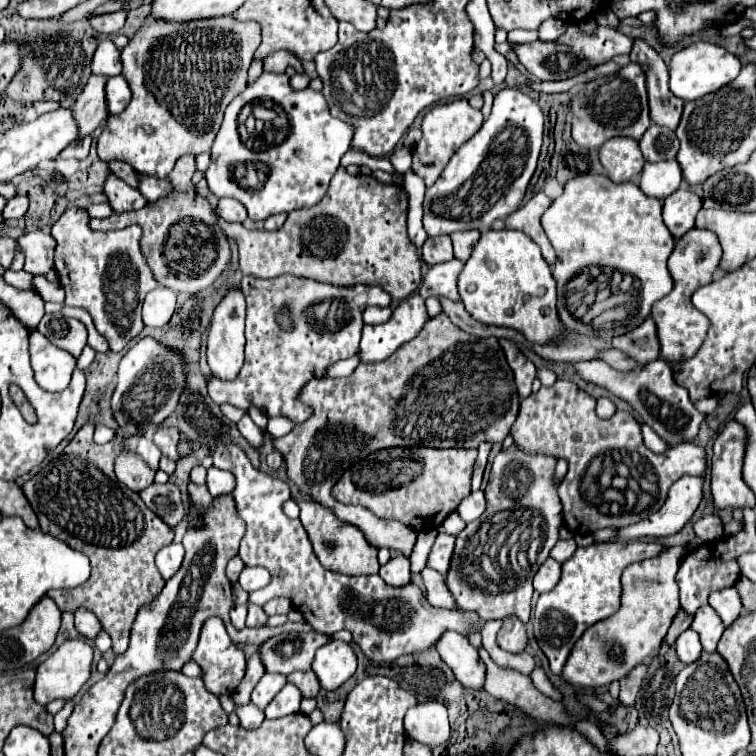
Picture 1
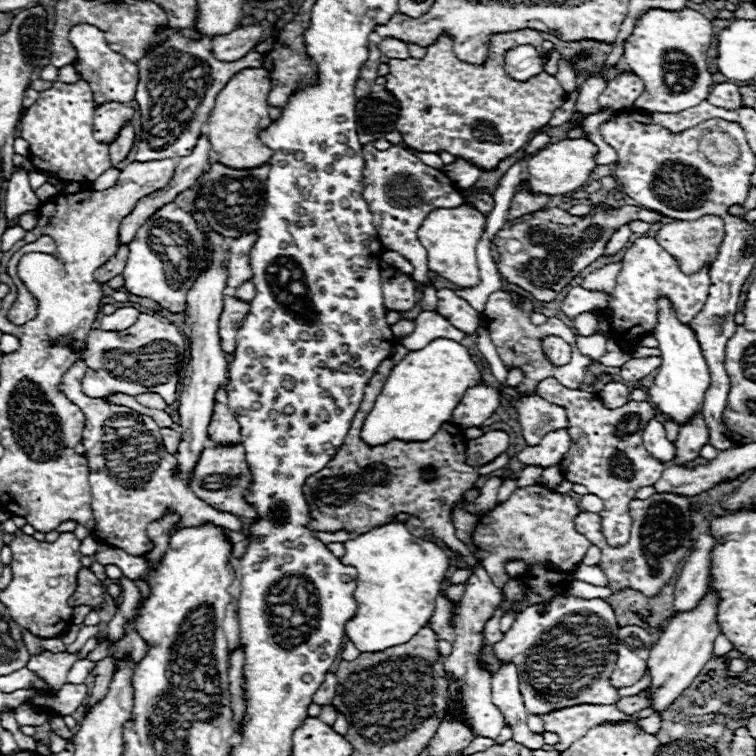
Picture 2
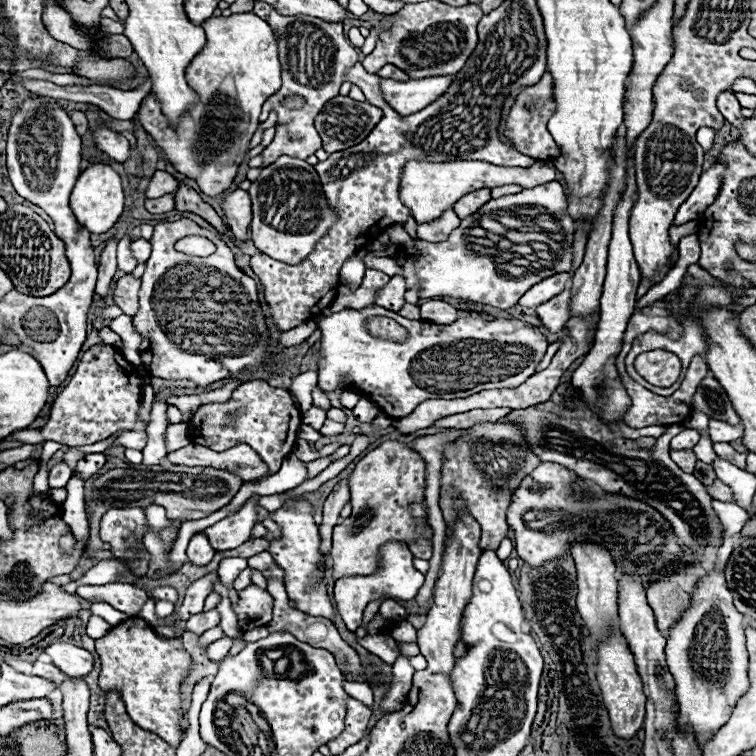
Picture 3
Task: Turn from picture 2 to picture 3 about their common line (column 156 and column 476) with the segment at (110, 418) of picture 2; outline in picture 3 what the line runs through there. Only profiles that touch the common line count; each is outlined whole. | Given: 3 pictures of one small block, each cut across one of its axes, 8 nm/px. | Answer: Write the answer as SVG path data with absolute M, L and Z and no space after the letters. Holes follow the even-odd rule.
M484 422L468 428L466 432L466 436L450 444L450 448L444 452L446 460L440 476L440 508L444 512L446 524L454 522L456 512L452 510L452 498L460 494L466 500L468 512L482 526L480 548L496 550L508 534L506 508L510 506L510 498L520 486L522 478L530 474L530 470L534 470L540 460L524 444L524 438L514 424Z

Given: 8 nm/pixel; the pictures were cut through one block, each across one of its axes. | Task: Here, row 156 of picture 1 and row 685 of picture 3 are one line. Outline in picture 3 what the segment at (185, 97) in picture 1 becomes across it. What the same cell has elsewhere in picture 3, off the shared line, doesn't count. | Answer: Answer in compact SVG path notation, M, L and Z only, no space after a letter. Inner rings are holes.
M134 616L134 618L120 622L118 626L114 626L106 636L98 638L96 640L96 652L100 654L100 660L102 660L102 672L100 672L100 680L98 680L100 688L104 692L118 690L122 694L124 704L126 704L128 716L134 720L134 724L138 724L144 730L158 734L162 740L170 742L172 746L178 746L182 740L182 732L178 730L180 708L182 708L180 684L188 676L188 670L190 670L190 654L182 648L180 638L162 640L154 634L152 626L146 620Z

